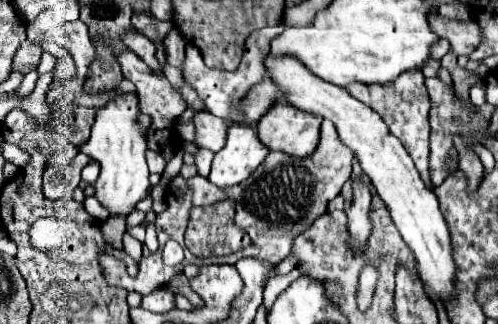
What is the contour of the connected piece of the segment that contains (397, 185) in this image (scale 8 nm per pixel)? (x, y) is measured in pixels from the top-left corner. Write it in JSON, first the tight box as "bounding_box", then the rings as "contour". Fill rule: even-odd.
{"bounding_box":[266,56,454,300],"contour":[[[266,56],[266,70],[270,78],[288,94],[288,100],[296,108],[318,114],[336,124],[340,140],[354,150],[362,170],[370,176],[374,188],[378,190],[380,198],[390,210],[392,220],[402,234],[402,240],[414,252],[420,278],[426,282],[426,286],[432,292],[436,292],[440,300],[448,298],[452,294],[452,284],[454,284],[454,260],[452,260],[448,226],[442,218],[434,192],[424,186],[410,154],[406,152],[406,148],[402,148],[402,142],[390,134],[386,124],[372,108],[352,98],[346,92],[346,88],[324,82],[312,72],[306,72],[306,66],[298,64],[298,60],[290,56],[276,58],[276,60],[272,56]]]}

